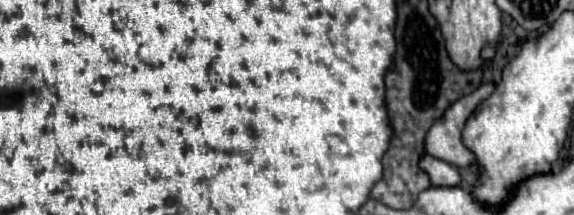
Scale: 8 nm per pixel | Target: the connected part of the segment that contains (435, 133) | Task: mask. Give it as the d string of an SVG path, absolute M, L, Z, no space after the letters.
M483 84L469 96L459 98L445 114L439 118L431 130L427 132L425 150L429 156L435 156L453 166L471 166L475 162L475 154L463 144L461 130L473 110L491 96L495 90L493 84Z

